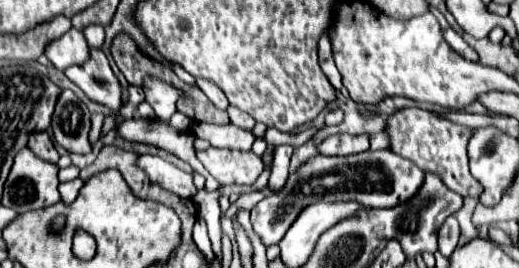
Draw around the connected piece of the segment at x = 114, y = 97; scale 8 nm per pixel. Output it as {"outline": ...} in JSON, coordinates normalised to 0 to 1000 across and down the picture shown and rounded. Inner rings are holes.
{"outline":[[[175,183],[175,228],[168,243],[145,243],[125,265],[125,280],[183,384],[206,399],[210,414],[229,414],[233,377],[233,310],[222,287],[206,213],[191,183]]]}

